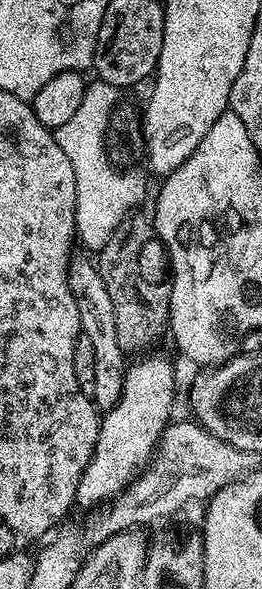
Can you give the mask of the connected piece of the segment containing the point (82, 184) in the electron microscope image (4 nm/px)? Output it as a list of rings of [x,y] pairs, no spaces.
[[[112,164],[110,166],[73,166],[74,180],[77,182],[75,201],[75,233],[78,241],[92,252],[98,252],[109,244],[109,236],[136,209],[135,206],[147,194],[147,182],[138,167],[129,166],[123,173]]]

